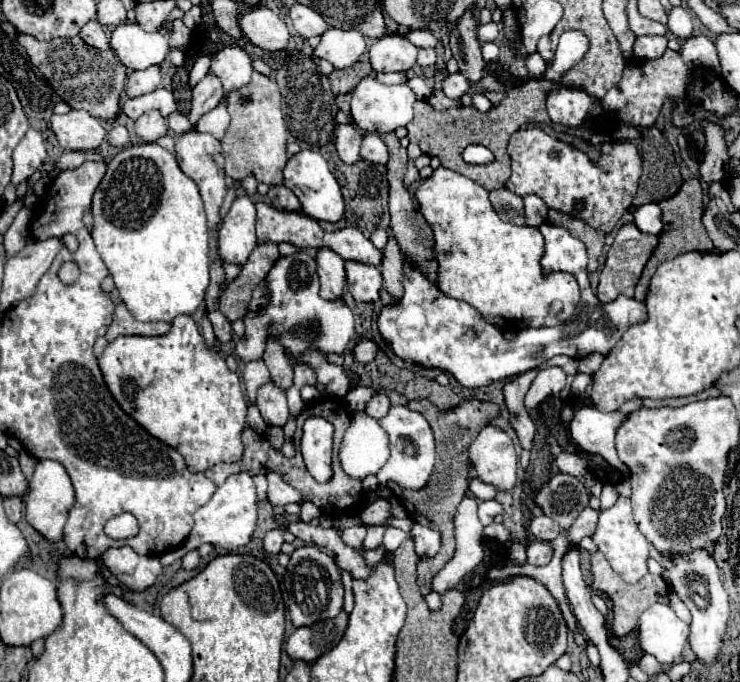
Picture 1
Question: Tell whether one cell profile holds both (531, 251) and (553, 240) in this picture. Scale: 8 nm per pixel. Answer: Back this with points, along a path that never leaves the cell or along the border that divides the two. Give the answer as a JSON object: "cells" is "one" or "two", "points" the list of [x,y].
{"cells":"two","points":[[580,288],[574,276],[570,275],[570,273],[555,272],[549,275],[542,273],[540,261],[544,254],[544,237],[541,236],[538,228]]}

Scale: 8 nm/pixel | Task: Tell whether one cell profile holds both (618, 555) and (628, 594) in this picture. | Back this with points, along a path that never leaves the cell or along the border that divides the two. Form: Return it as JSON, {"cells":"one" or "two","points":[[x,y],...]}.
{"cells":"two","points":[[598,550],[603,553],[603,556],[606,556],[612,569],[626,583],[636,584],[646,575]]}

